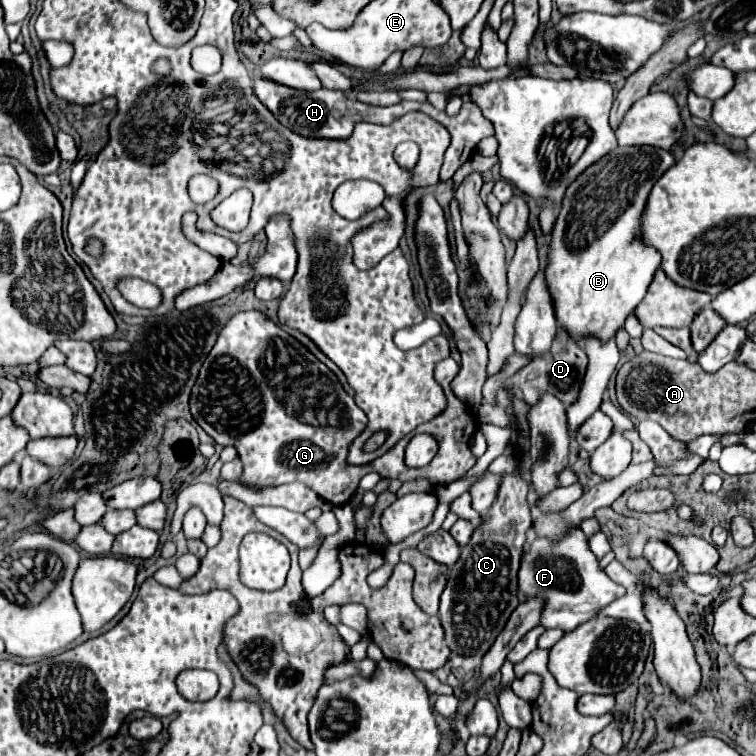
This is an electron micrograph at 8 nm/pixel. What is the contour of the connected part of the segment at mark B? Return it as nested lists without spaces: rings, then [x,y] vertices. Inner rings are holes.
[[[654,146],[616,148],[612,154],[606,154],[604,158],[600,158],[600,162],[592,164],[572,184],[572,188],[568,188],[560,216],[552,230],[546,274],[548,288],[556,306],[556,318],[562,328],[572,334],[572,338],[578,338],[578,342],[582,342],[588,334],[604,342],[612,338],[616,330],[624,326],[626,316],[646,296],[646,290],[654,278],[654,272],[660,268],[662,258],[654,246],[644,244],[644,238],[640,234],[642,212],[646,208],[652,186],[674,162],[676,160],[668,150],[660,150]]]

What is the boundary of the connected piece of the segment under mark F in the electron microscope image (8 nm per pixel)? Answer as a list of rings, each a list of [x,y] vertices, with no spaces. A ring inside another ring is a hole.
[[[580,528],[568,530],[560,540],[552,538],[534,538],[520,560],[518,570],[518,598],[542,598],[544,606],[540,612],[540,626],[560,628],[564,632],[574,630],[576,626],[592,620],[600,608],[624,596],[624,586],[612,582],[606,572],[600,568],[598,558],[592,554],[588,540]],[[562,544],[578,546],[580,550],[562,550]]]

